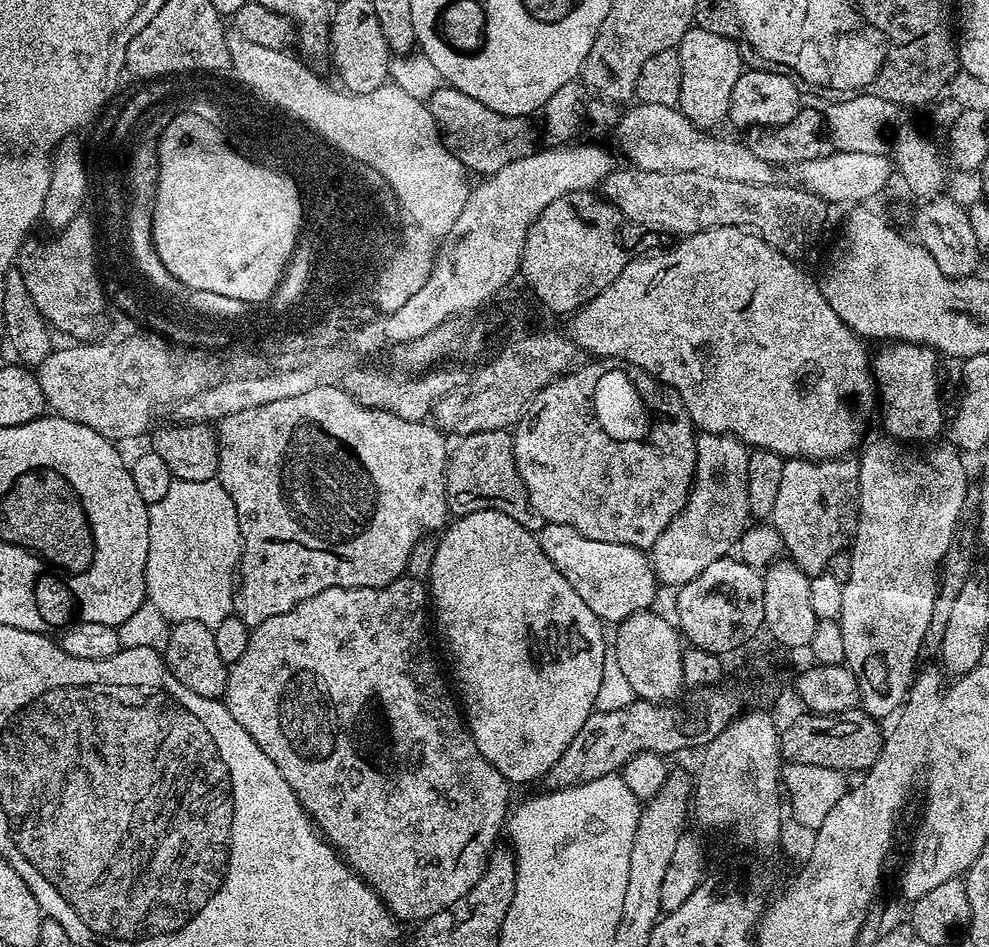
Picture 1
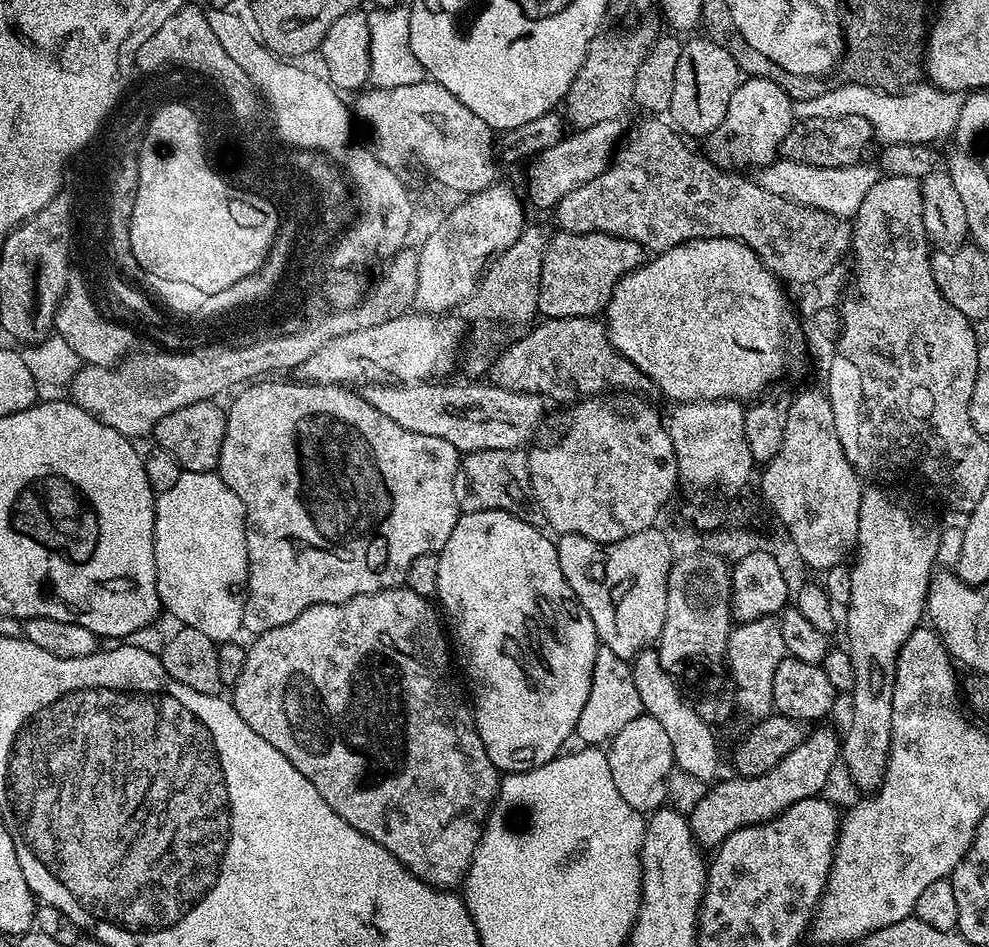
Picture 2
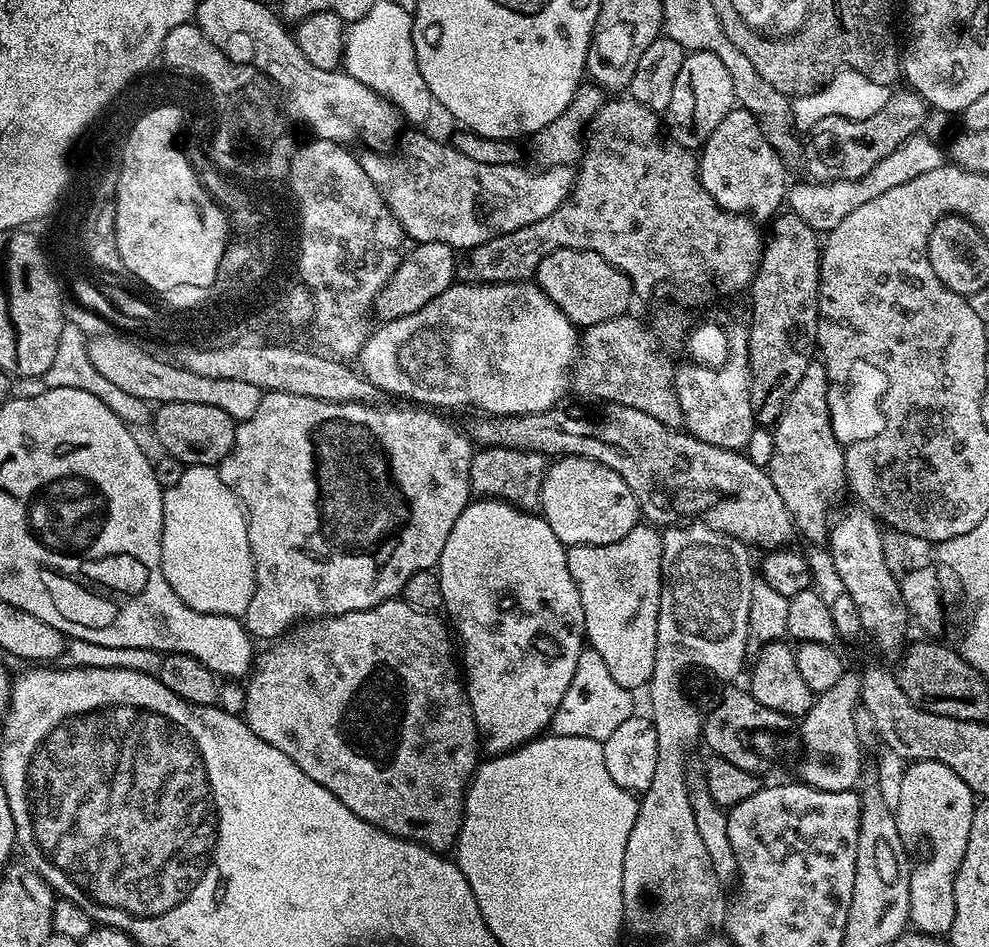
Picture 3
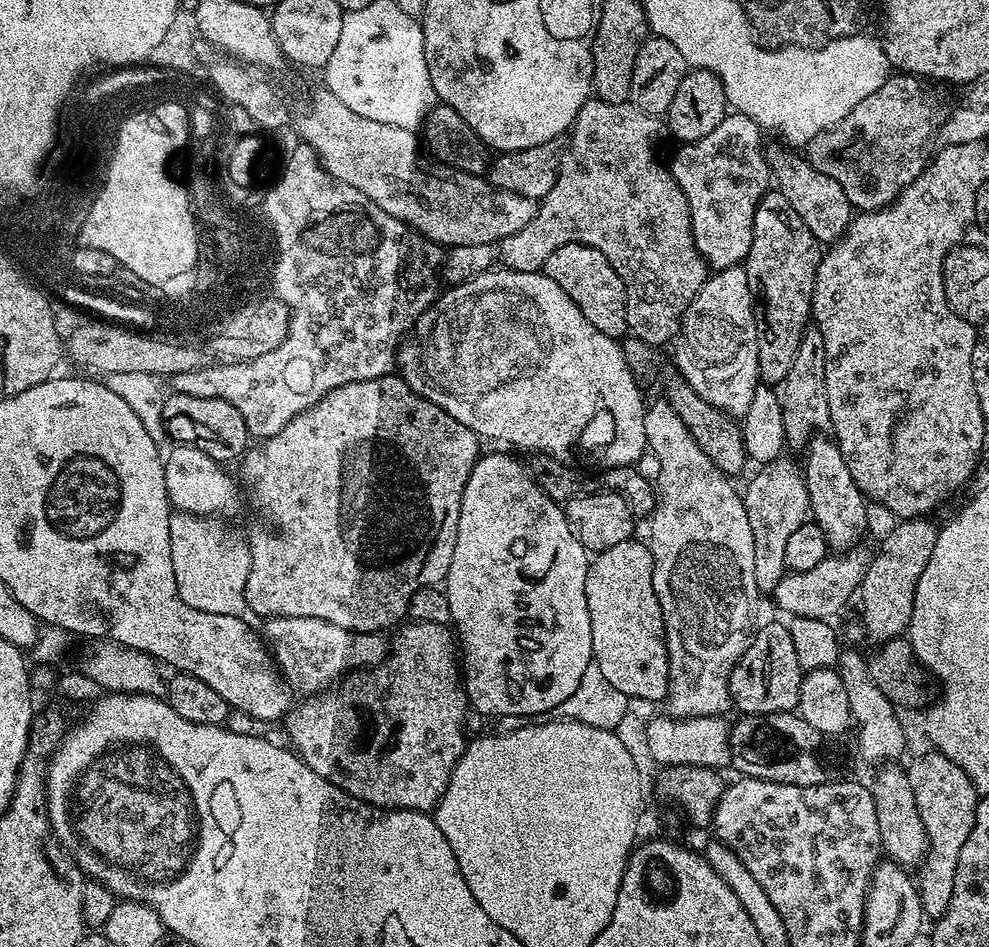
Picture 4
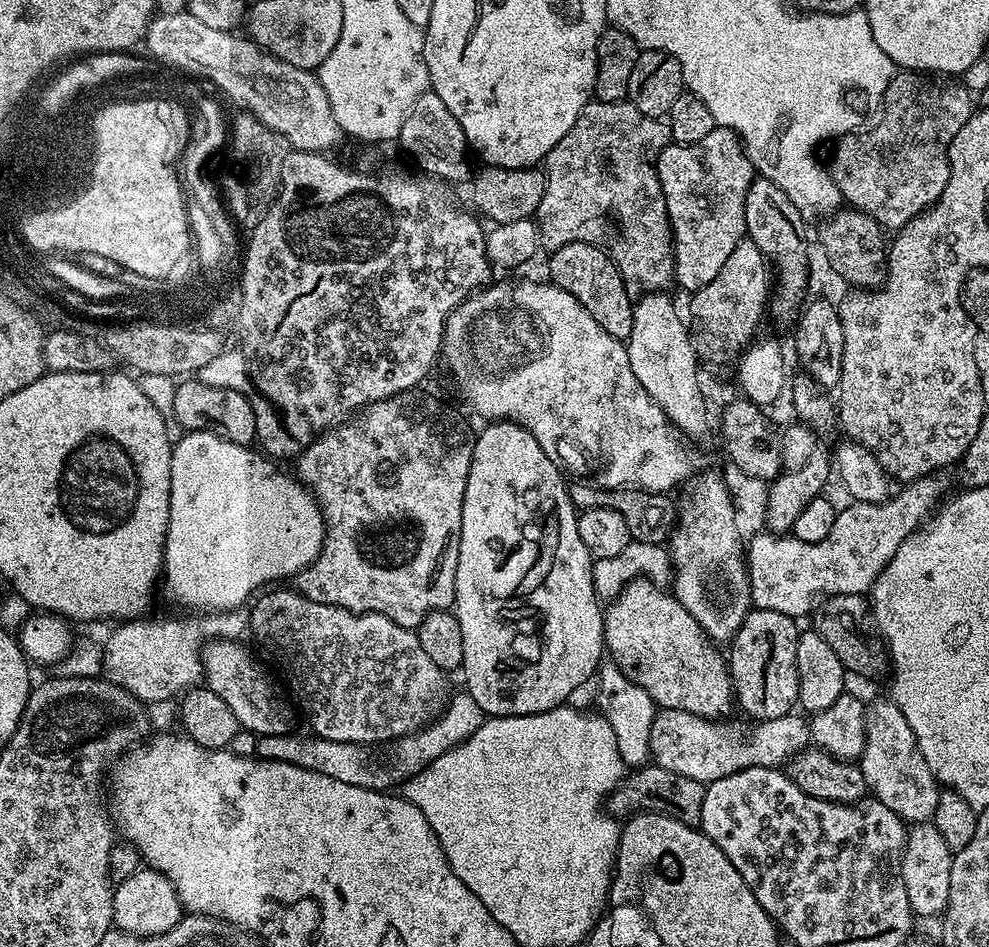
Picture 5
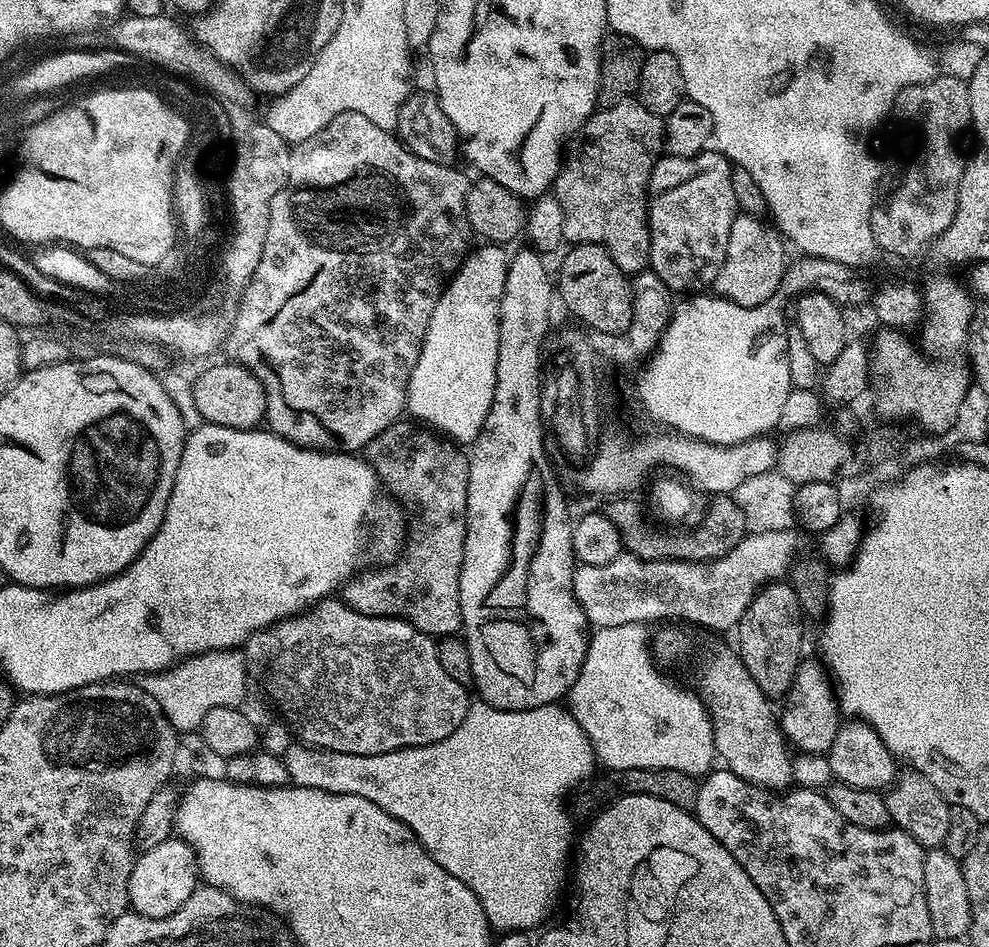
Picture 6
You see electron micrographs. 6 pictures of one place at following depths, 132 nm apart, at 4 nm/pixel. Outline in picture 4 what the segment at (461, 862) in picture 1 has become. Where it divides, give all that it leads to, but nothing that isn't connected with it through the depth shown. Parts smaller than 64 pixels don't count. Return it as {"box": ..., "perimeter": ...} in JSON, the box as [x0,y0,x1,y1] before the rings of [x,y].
{"box":[282,622,468,813],"perimeter":[[[408,622],[400,630],[390,640],[390,651],[379,664],[349,672],[323,694],[309,695],[305,704],[297,703],[285,715],[282,728],[287,743],[318,778],[338,786],[356,800],[385,810],[401,808],[431,813],[466,747],[468,693],[464,691],[458,663],[458,644],[448,624]]]}

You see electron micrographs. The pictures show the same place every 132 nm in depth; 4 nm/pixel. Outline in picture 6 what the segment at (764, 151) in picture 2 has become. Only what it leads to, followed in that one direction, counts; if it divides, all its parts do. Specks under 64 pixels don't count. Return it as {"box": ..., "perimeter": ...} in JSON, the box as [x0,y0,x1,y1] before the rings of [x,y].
{"box":[648,150,738,294],"perimeter":[[[705,150],[690,158],[661,155],[656,161],[648,183],[648,229],[650,230],[651,271],[662,278],[673,294],[700,294],[711,289],[726,258],[726,242],[730,242],[730,226],[734,226],[738,205],[734,194],[734,165],[723,152]]]}

